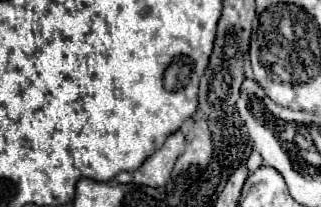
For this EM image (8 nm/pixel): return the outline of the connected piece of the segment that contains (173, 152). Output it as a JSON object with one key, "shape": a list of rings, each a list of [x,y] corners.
{"shape":[[[177,130],[167,138],[163,148],[155,150],[135,172],[121,172],[115,176],[115,182],[119,184],[143,184],[151,188],[165,186],[165,182],[171,176],[173,164],[177,156],[183,152],[183,132]]]}

